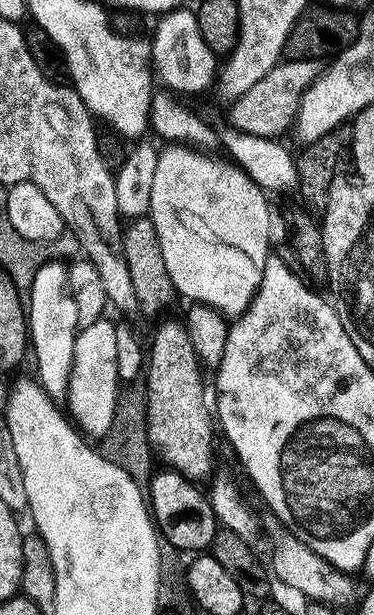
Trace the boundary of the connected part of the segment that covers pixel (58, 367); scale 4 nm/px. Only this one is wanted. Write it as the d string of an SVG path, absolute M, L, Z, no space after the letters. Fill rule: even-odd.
M45 262L34 281L29 336L32 353L38 363L38 381L57 403L67 400L75 359L75 342L80 332L79 305L69 290L69 268L64 263Z

